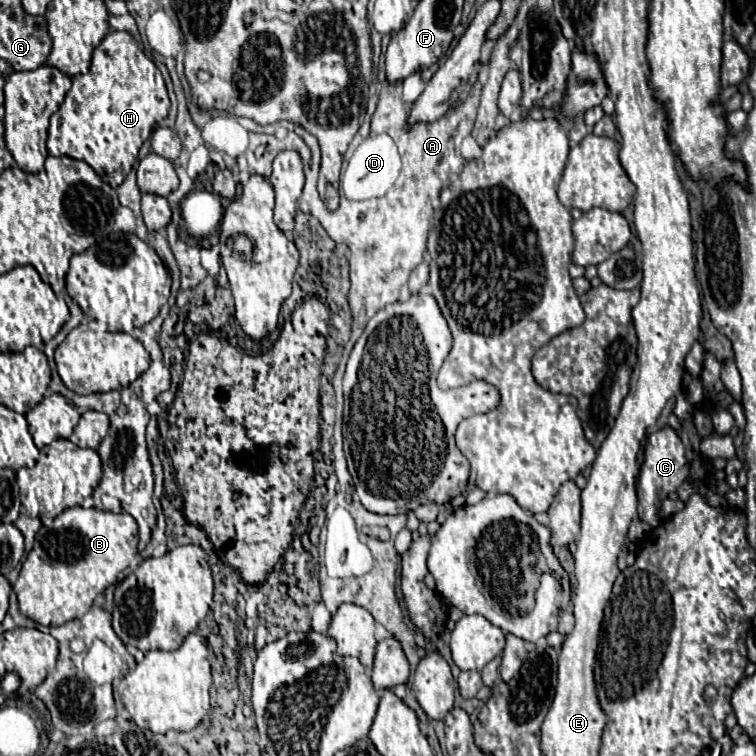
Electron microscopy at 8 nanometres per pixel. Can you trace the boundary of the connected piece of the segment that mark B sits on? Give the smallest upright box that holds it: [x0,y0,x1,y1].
[13,507,137,625]

